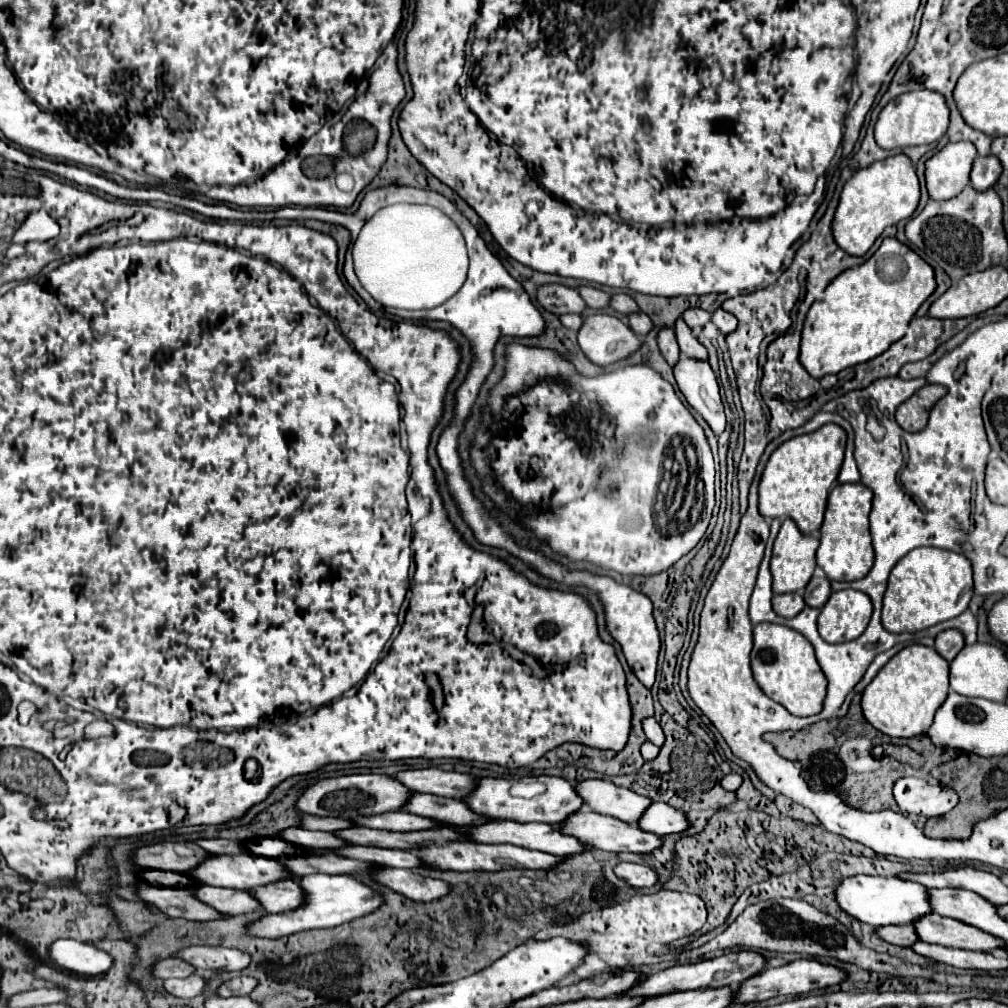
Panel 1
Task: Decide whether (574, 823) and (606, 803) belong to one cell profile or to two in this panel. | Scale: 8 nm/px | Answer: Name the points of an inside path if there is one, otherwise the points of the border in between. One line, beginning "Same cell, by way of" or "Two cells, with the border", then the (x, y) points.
Two cells, with the border (584, 808), (597, 812), (597, 814), (613, 816), (613, 818), (618, 818), (629, 824), (636, 824)

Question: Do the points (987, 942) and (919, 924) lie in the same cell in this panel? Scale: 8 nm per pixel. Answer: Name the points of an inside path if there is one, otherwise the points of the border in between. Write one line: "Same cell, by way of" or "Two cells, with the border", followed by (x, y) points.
Same cell, by way of (953, 938)

